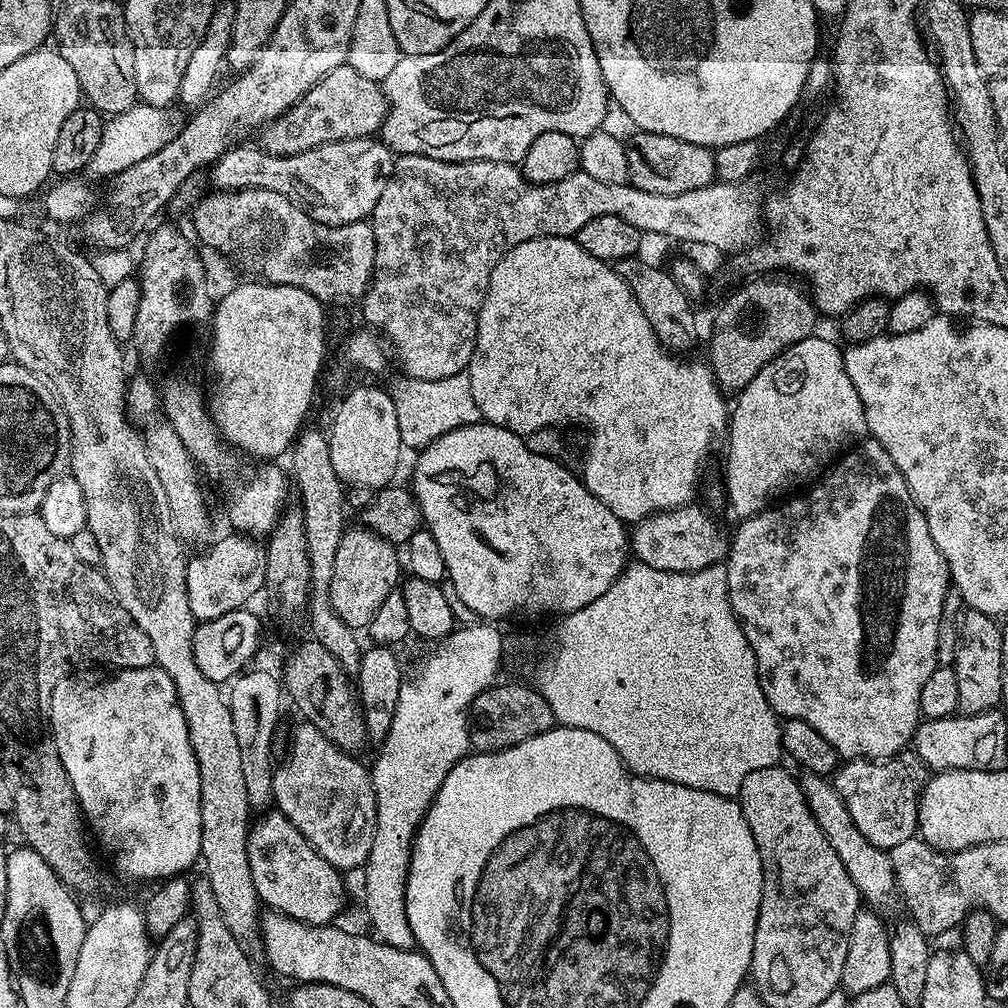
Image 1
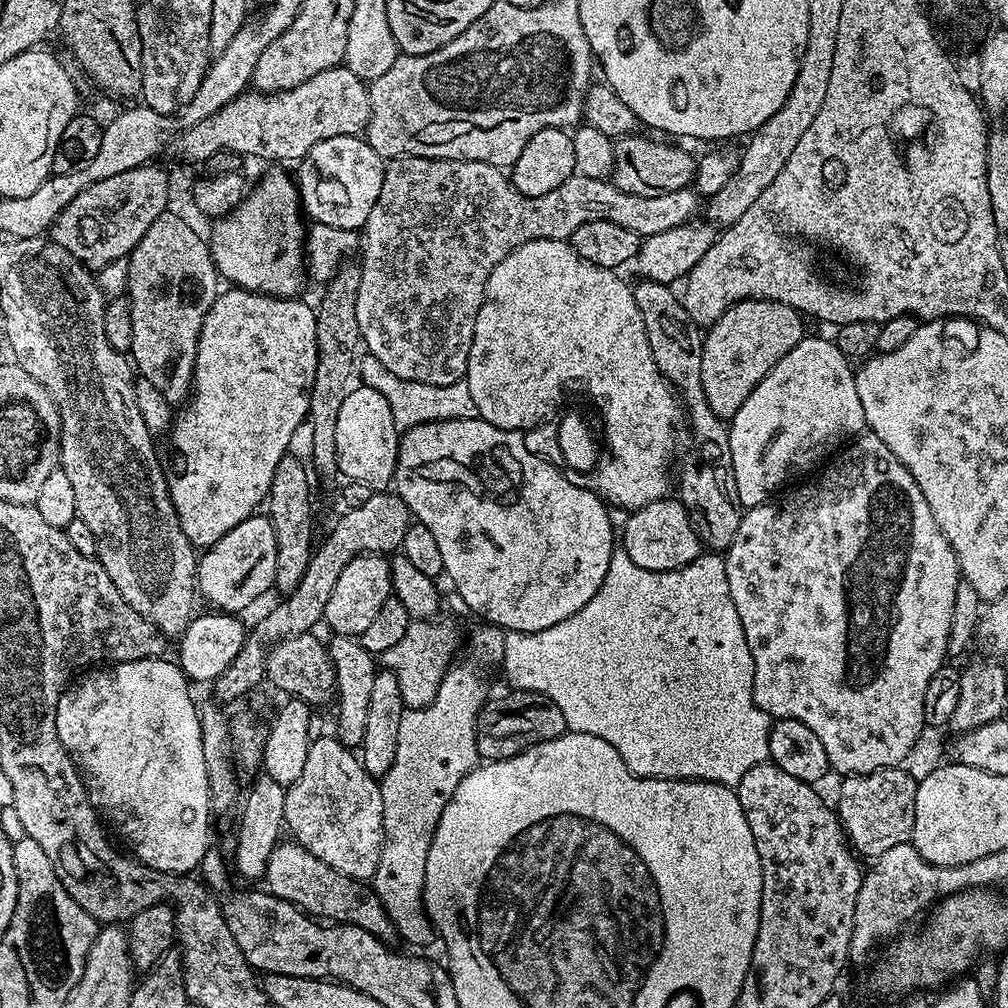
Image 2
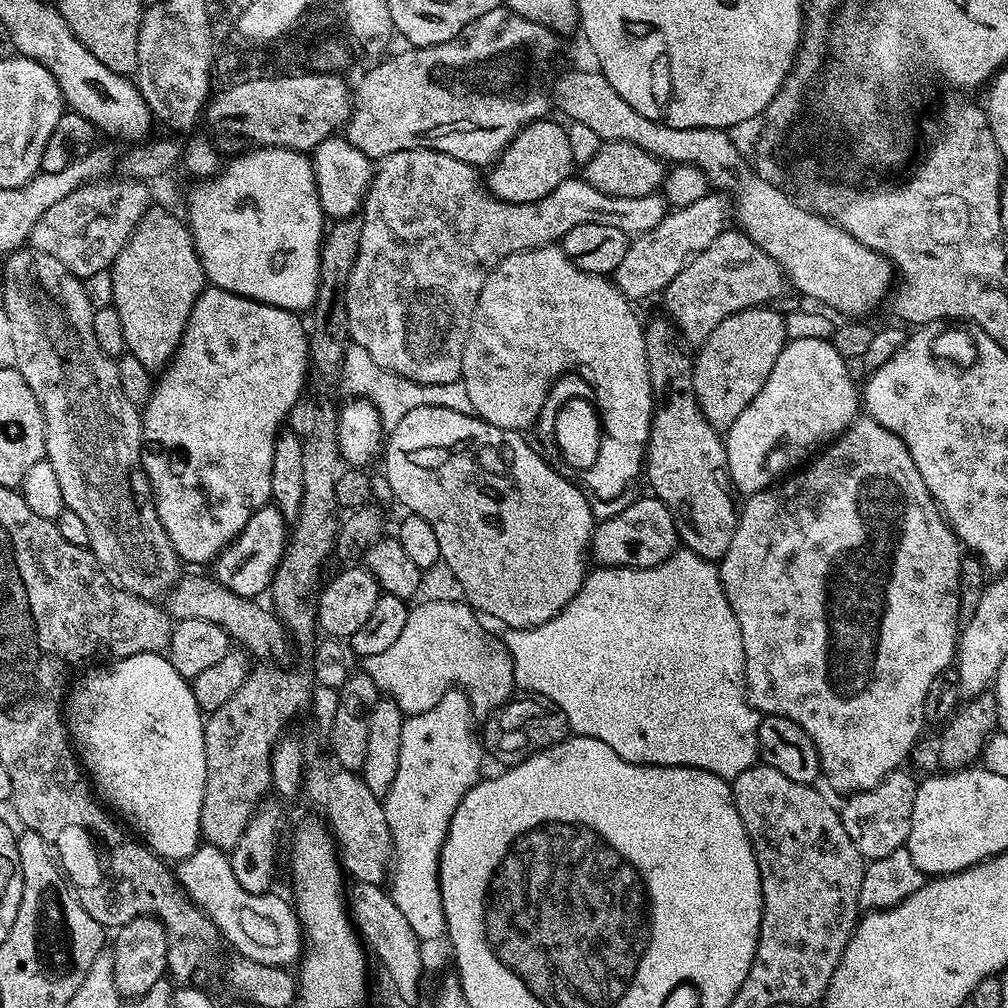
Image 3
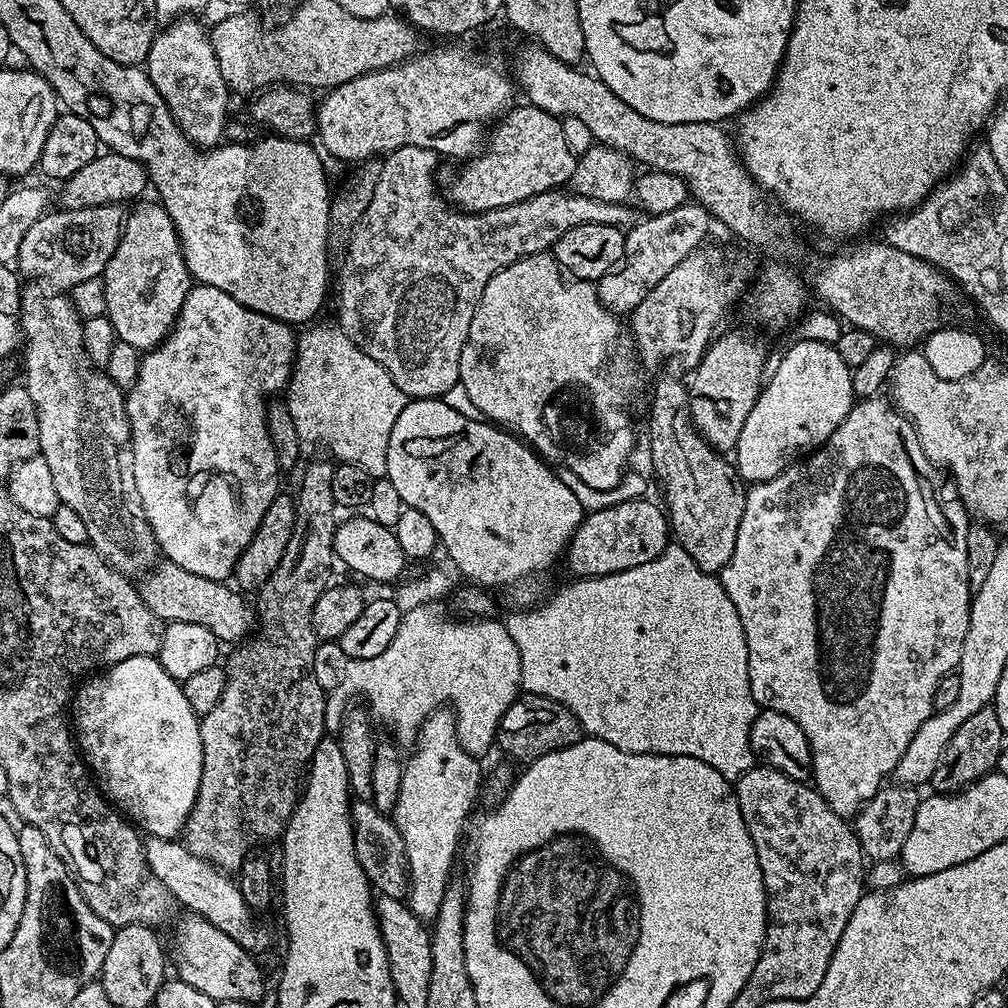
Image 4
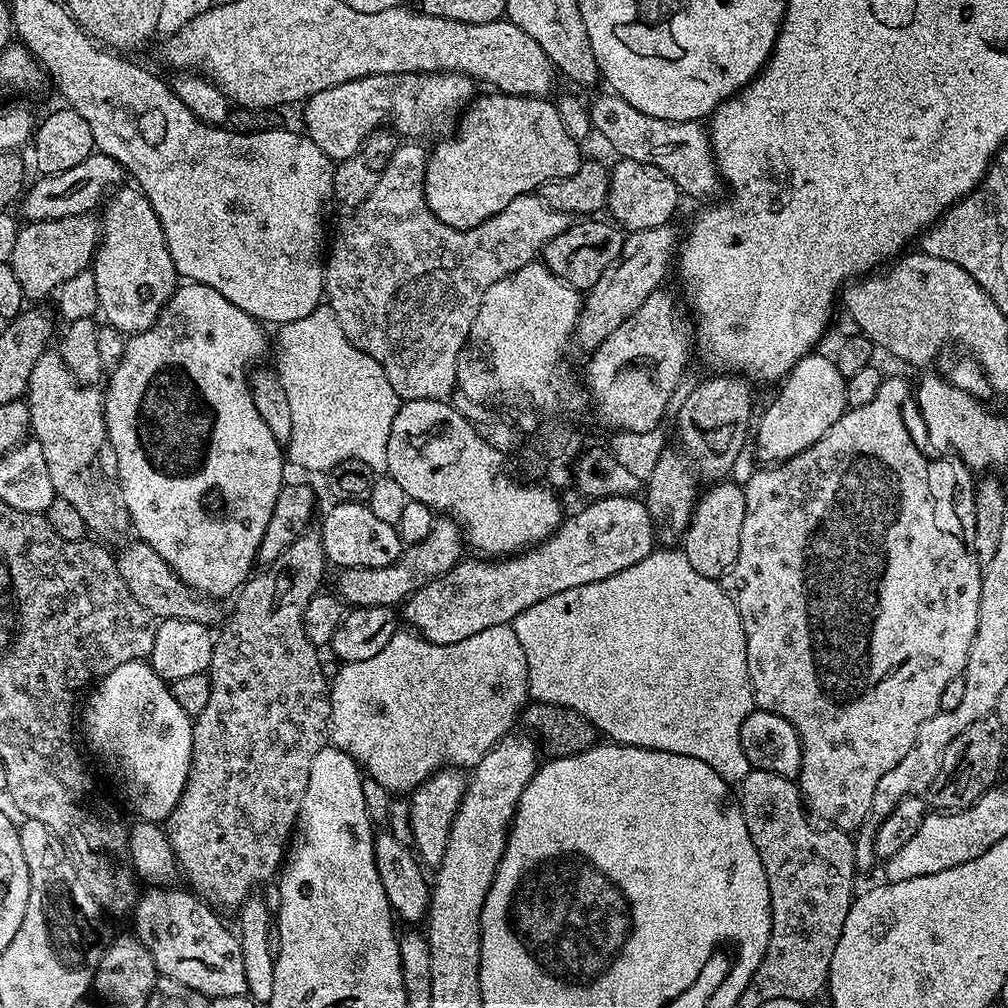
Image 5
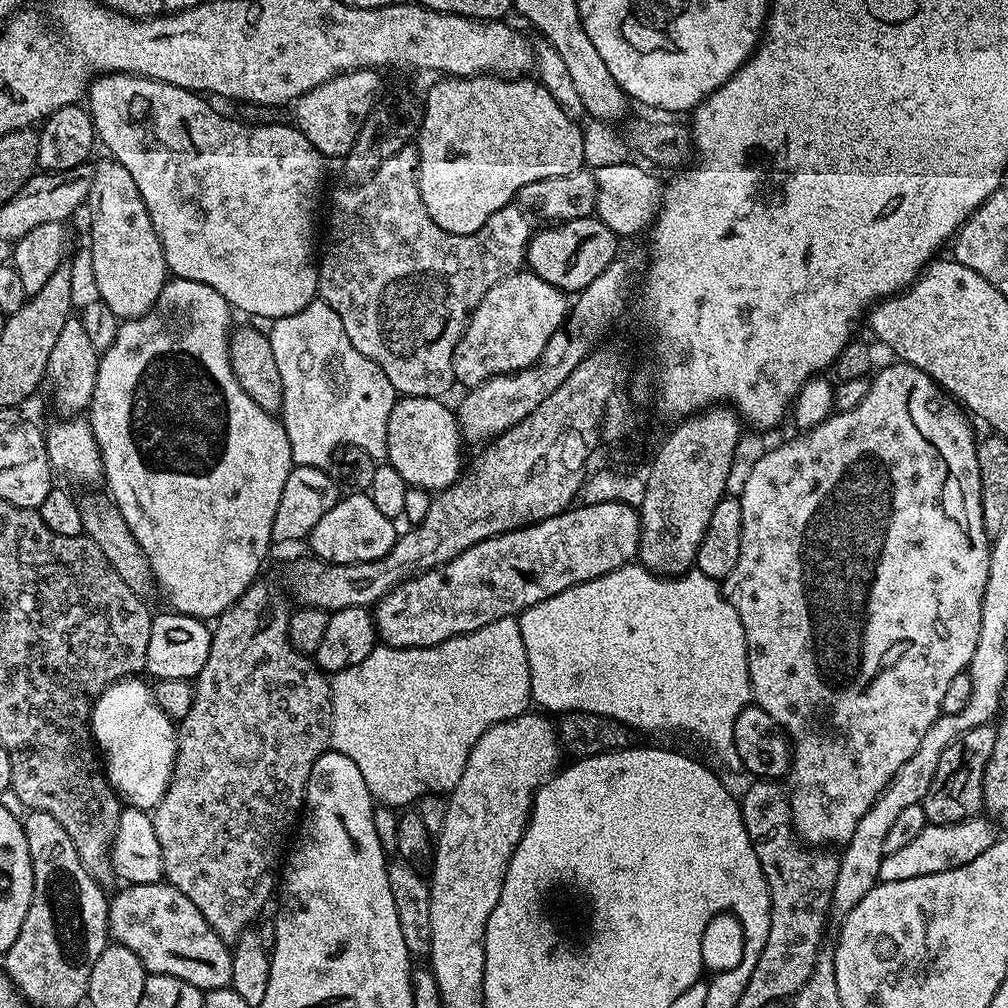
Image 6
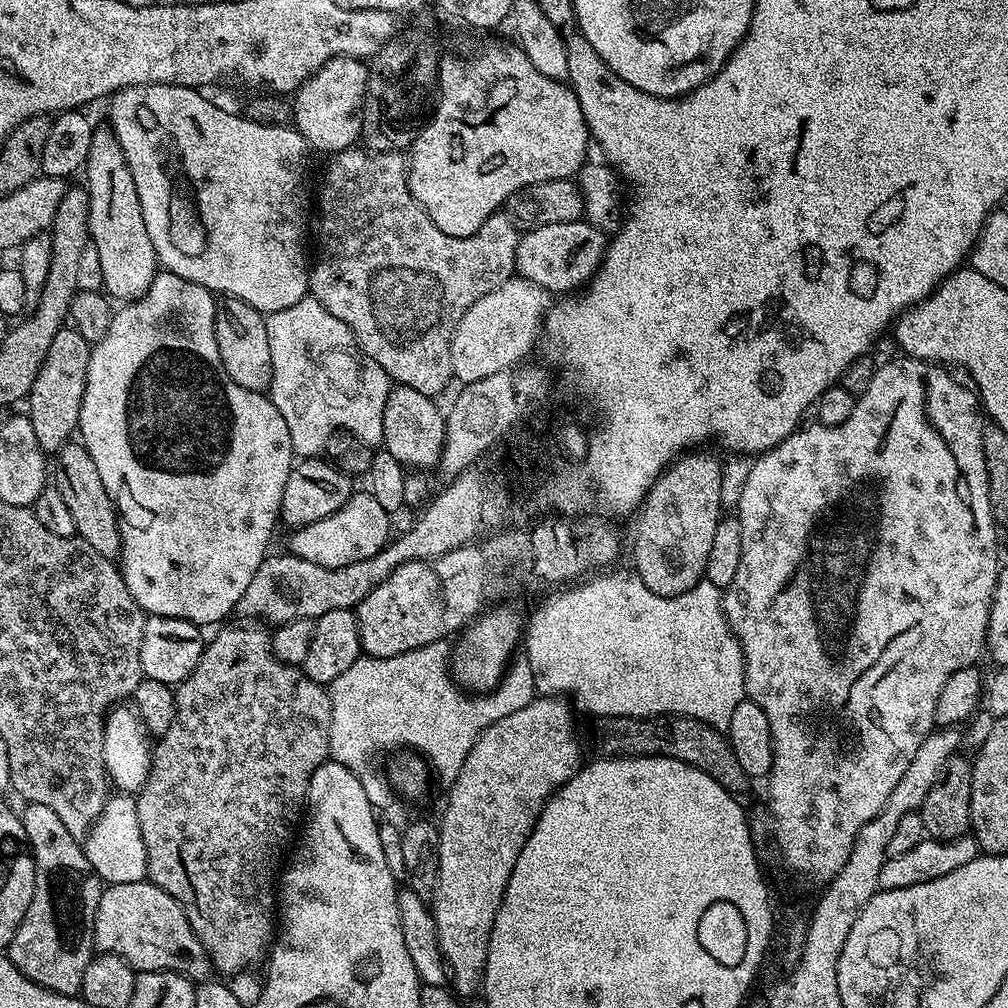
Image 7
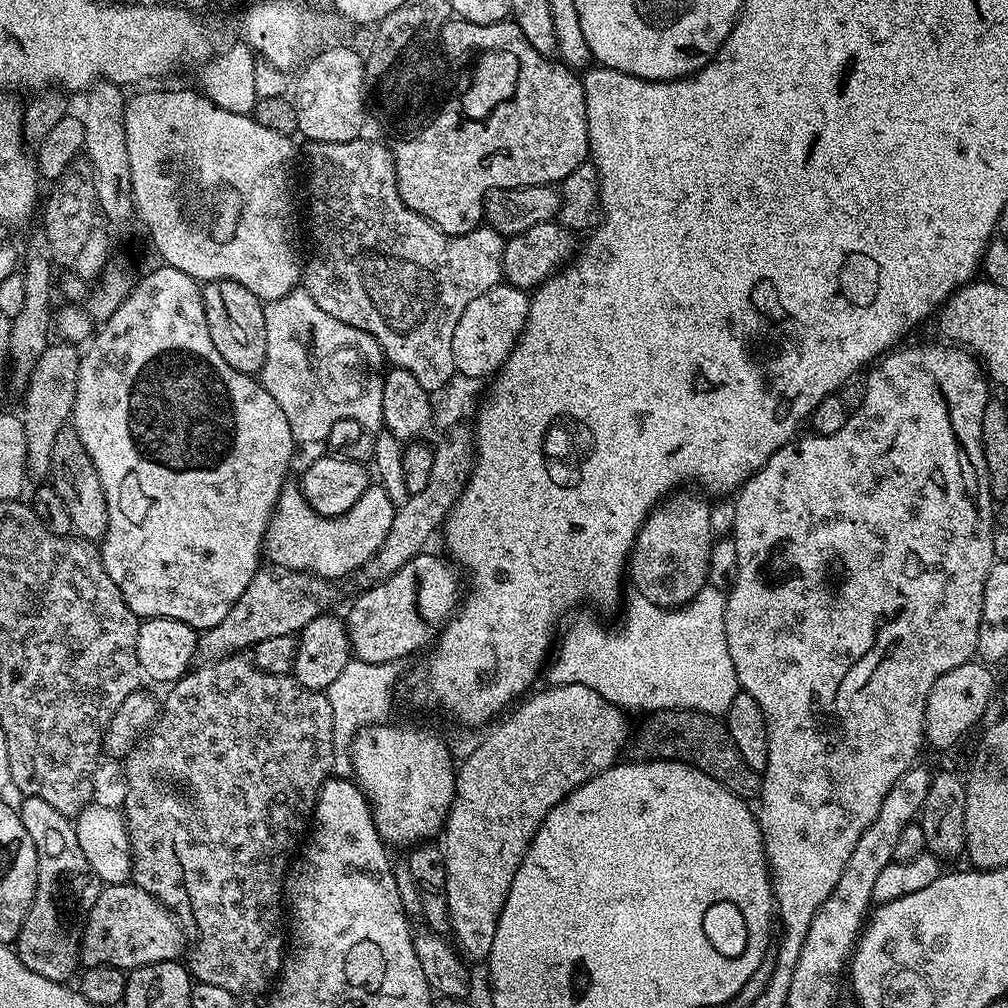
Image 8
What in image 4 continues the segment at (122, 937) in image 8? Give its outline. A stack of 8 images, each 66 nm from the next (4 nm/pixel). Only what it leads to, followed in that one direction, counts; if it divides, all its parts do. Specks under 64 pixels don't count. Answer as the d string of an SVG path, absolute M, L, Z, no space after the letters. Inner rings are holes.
M184 914L172 932L170 964L176 967L175 975L182 982L202 990L211 1000L250 1000L259 1002L264 996L264 972L257 957L243 948L230 934L222 934L206 918Z

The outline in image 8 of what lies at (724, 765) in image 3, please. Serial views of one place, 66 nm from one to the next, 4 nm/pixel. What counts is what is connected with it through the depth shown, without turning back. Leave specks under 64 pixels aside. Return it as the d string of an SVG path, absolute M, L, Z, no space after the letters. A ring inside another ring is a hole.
M706 586L696 599L683 604L681 608L663 608L641 596L629 596L628 605L627 600L623 605L624 621L617 632L607 632L596 620L576 620L565 630L564 637L562 632L558 647L546 668L547 683L590 686L590 690L606 698L606 702L625 710L637 708L643 714L662 712L665 708L685 708L723 717L730 702L734 702L742 690L738 674L734 674L734 662L730 662L730 650L726 646L725 593Z

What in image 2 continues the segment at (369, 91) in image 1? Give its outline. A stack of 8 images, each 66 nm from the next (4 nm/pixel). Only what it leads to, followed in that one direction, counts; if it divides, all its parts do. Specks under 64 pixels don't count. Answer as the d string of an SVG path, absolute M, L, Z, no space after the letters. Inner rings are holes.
M337 66L327 68L314 78L306 78L302 86L294 86L290 90L281 92L258 92L245 90L238 96L226 102L224 106L208 118L202 118L194 126L180 133L176 139L169 142L166 152L176 160L189 160L196 164L199 160L208 160L219 152L237 152L240 156L257 156L260 160L293 160L299 162L304 155L318 142L326 142L326 138L339 136L360 136L368 127L370 110L369 85L357 78L350 69Z

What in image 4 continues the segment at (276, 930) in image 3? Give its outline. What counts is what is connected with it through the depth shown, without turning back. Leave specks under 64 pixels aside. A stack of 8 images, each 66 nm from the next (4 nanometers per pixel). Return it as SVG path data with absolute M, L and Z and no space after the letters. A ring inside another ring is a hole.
M148 836L143 843L144 857L150 870L154 870L154 878L158 878L158 882L162 882L162 886L166 886L166 890L177 905L185 904L188 907L185 909L189 913L206 918L206 922L210 922L210 926L222 930L222 934L230 934L230 938L234 938L234 942L238 942L253 954L259 953L259 948L267 946L267 930L256 921L259 919L254 915L252 909L246 906L240 893L240 887L227 871L217 868L208 860L198 858L176 838L167 840L157 836Z

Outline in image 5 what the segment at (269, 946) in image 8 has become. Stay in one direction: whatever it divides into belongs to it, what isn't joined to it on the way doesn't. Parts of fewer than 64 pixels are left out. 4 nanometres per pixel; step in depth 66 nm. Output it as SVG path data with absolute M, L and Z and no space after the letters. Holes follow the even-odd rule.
M305 530L297 535L296 540L274 562L261 567L259 571L248 577L235 593L236 605L232 613L223 621L224 633L215 637L212 645L212 657L206 673L209 680L209 702L205 709L198 713L192 721L192 765L188 771L188 780L184 783L182 794L169 814L166 821L168 841L176 855L176 863L180 865L183 879L189 880L191 887L197 893L211 898L217 905L233 904L239 906L257 891L259 884L264 884L268 879L275 877L281 871L286 859L286 849L293 835L296 819L300 817L302 798L306 798L306 782L310 782L310 762L314 762L314 754L322 750L329 743L328 719L330 718L330 680L324 677L324 668L320 665L320 656L317 645L306 638L302 626L302 614L306 614L306 602L314 598L321 591L324 580L324 547L320 541L319 531Z

